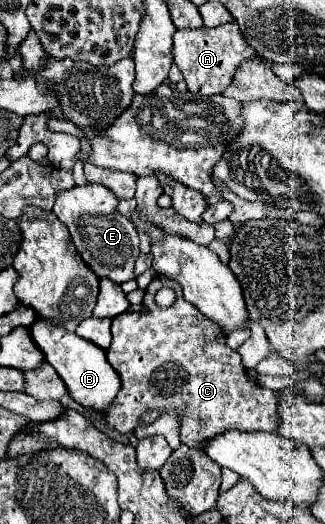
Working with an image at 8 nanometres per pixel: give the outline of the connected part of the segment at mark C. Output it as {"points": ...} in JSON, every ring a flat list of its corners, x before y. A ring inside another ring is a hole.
{"points":[[156,276,146,288,142,306,144,312,112,318,112,344,106,358,120,376,120,390,104,412,110,426,128,434,144,412,158,408,162,412,180,410,180,440,192,448,204,448,206,440,224,430,276,432,276,392,248,380,240,354,228,348,224,332,184,300,174,280],[164,286,176,292,176,302,170,308,160,308,154,302,156,292]]}

